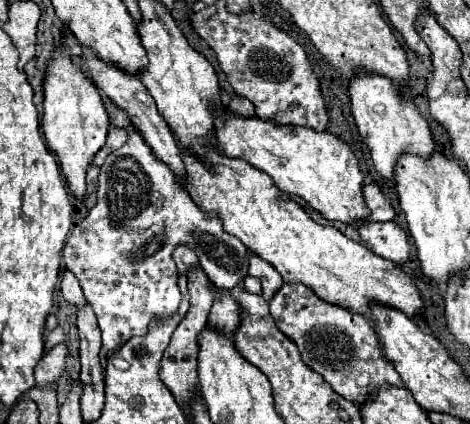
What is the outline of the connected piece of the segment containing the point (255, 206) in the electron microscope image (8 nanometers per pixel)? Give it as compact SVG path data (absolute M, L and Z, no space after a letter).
M211 148L209 158L203 164L199 160L195 160L195 156L191 156L183 150L181 150L181 156L183 156L185 168L187 168L187 192L189 192L191 200L203 212L215 212L215 214L219 212L225 232L239 238L253 254L257 254L259 258L269 262L281 274L281 278L285 282L305 284L319 298L329 300L331 304L337 304L341 308L345 306L349 312L363 314L367 318L371 318L369 304L383 304L383 306L401 310L409 318L421 316L421 312L425 310L415 282L401 270L399 264L385 260L379 254L367 250L363 244L341 234L335 226L319 226L315 220L309 218L309 214L295 200L291 200L287 194L277 190L273 180L265 172L253 168L251 164L247 164L241 158L231 160L223 154L219 154L219 150L215 150L215 148Z

